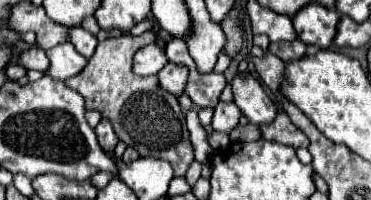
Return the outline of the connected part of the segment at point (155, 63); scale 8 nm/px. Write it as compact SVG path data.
M151 44L151 46L143 46L135 52L133 72L139 76L151 76L151 74L157 74L165 64L167 64L165 50Z

